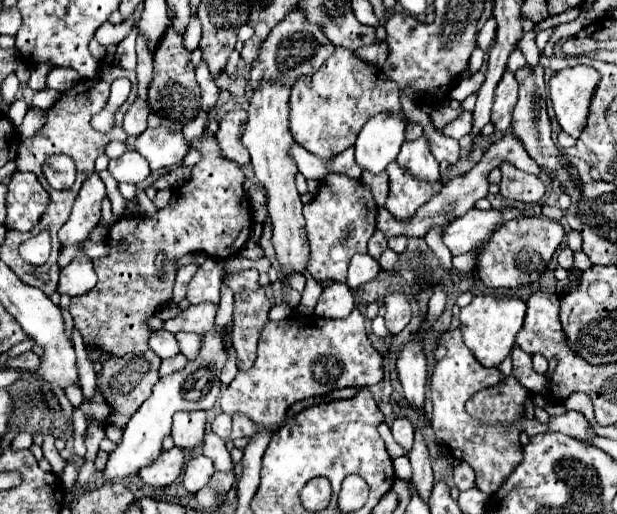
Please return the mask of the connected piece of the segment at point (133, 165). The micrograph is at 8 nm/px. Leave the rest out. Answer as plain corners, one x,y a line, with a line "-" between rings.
129,150
125,152
121,158
117,160
111,160
109,162
109,168
111,176
117,180
117,182
129,182
129,184
139,184
143,182
147,176
149,176
149,164
147,160
137,154
135,150

